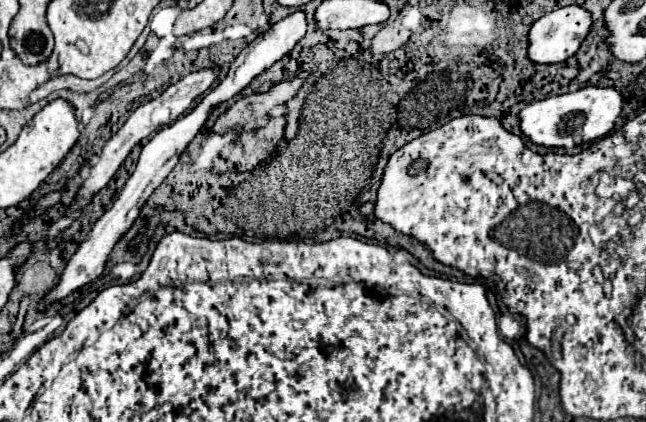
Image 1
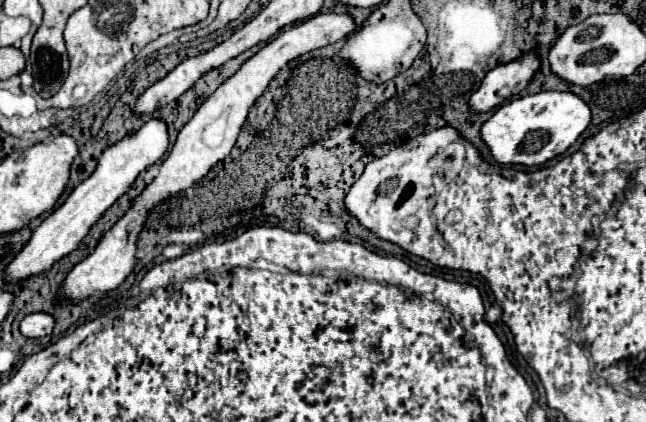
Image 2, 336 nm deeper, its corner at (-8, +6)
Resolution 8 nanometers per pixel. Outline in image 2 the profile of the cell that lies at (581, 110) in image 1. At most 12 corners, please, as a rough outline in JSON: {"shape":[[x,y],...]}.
{"shape":[[569,91],[499,107],[481,137],[499,163],[565,153],[591,109]]}

